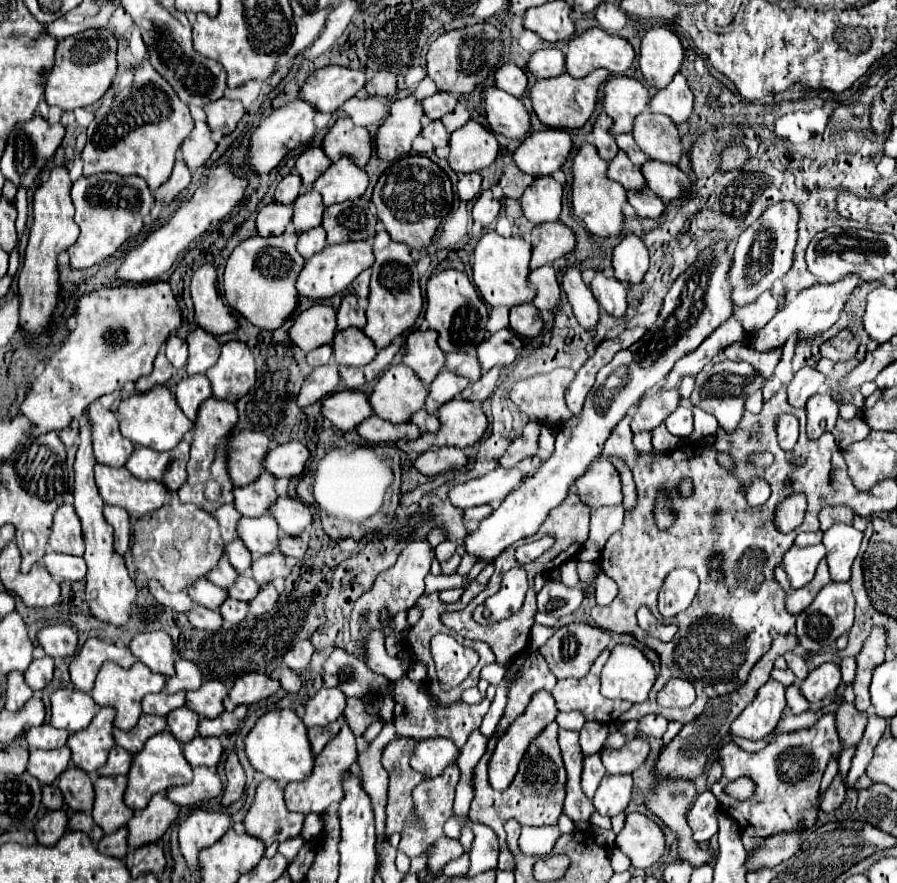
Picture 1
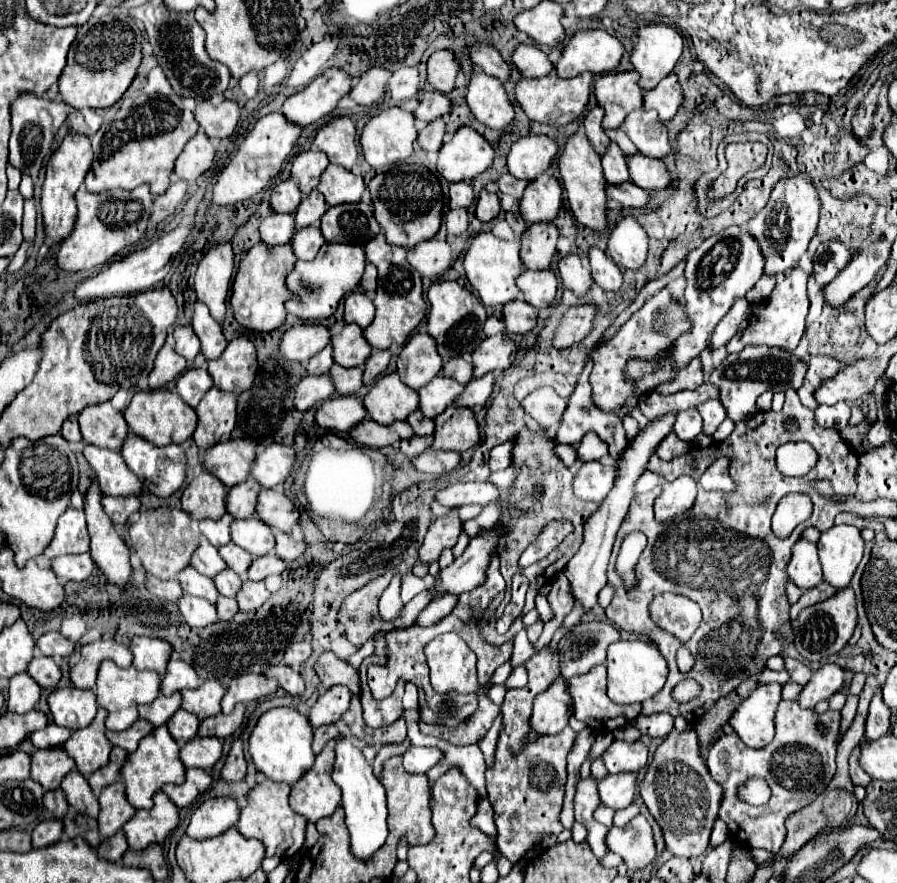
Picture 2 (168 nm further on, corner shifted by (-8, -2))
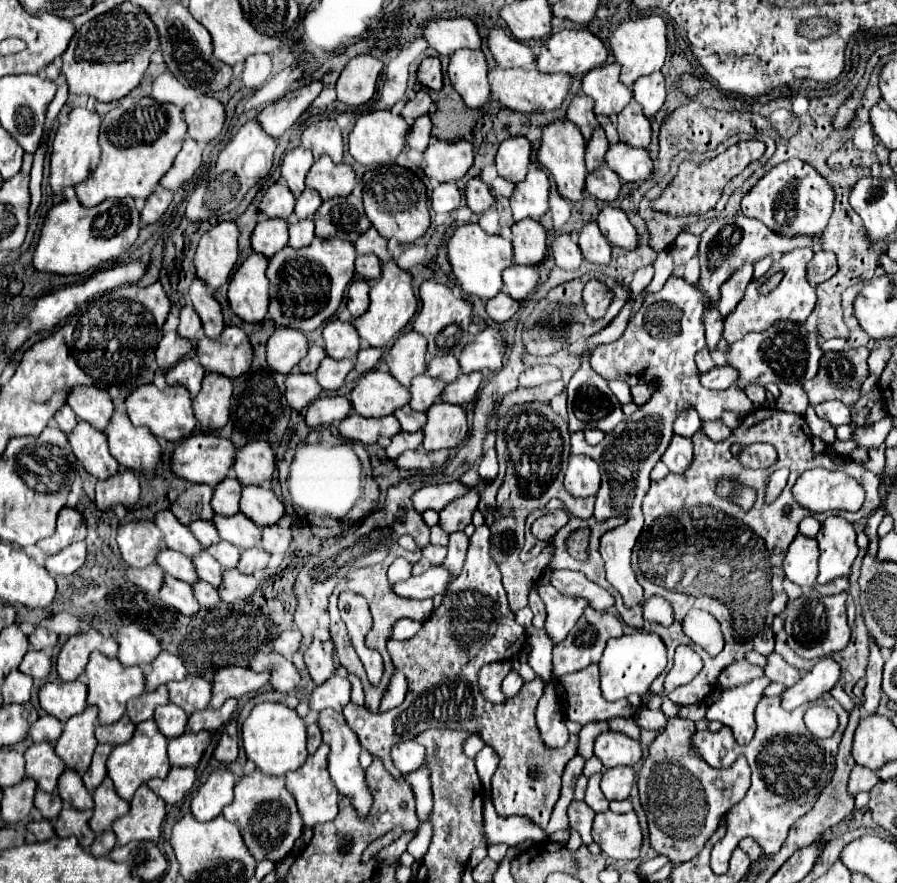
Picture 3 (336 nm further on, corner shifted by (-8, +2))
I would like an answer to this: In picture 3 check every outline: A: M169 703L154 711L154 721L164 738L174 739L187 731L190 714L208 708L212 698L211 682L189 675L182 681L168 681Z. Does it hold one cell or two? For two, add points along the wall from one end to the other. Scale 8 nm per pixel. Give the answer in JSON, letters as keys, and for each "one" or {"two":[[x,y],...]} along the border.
{"A":{"two":[[169,702],[177,704],[189,715]]}}

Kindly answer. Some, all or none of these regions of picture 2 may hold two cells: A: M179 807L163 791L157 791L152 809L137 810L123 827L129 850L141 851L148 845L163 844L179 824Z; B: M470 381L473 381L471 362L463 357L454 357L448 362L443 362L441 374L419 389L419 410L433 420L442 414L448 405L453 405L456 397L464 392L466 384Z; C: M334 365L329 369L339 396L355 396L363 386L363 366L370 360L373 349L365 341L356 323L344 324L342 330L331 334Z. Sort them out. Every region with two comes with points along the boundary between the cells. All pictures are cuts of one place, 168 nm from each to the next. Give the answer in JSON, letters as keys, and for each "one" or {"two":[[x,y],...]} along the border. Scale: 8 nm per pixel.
{"A":"one","B":{"two":[[441,374],[450,376],[464,386]]},"C":{"two":[[334,362],[347,367],[362,366]]}}

